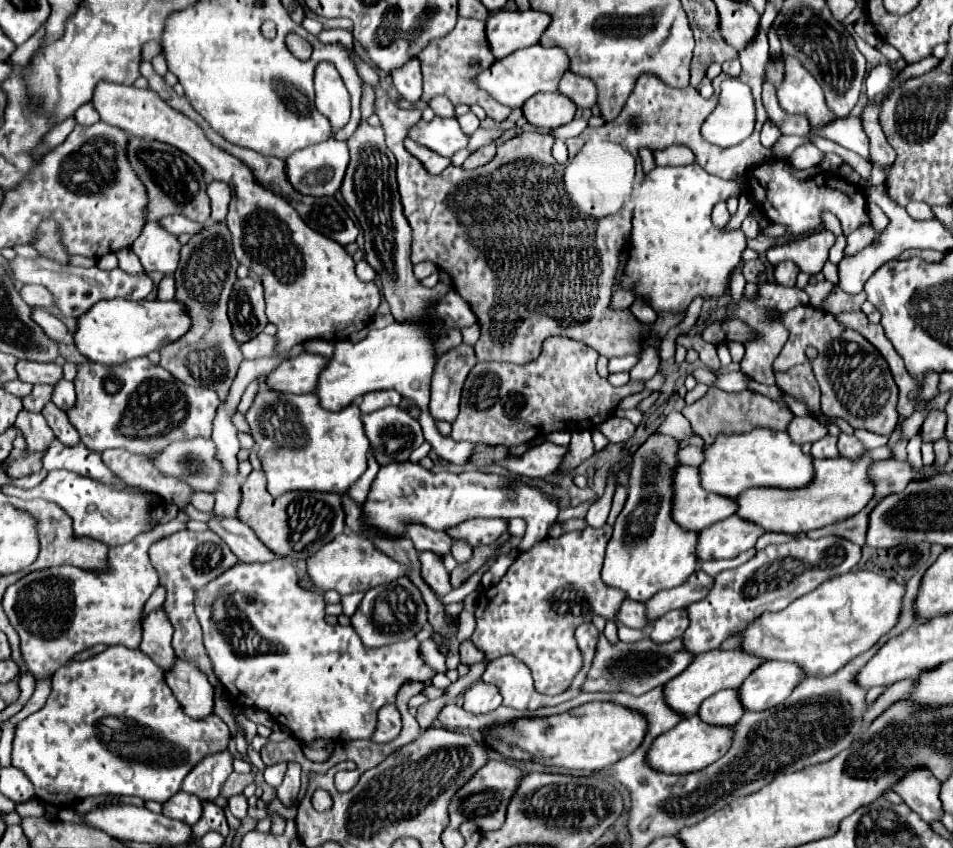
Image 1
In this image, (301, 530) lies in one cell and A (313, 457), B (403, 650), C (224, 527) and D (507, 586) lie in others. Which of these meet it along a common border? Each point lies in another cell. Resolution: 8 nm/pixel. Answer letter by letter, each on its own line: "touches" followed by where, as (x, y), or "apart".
A: touches (294, 490)
B: touches (285, 559)
C: touches (256, 536)
D: apart

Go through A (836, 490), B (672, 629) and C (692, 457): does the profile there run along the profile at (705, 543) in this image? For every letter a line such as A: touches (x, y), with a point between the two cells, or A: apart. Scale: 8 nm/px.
A: touches (750, 522)
B: apart
C: apart

